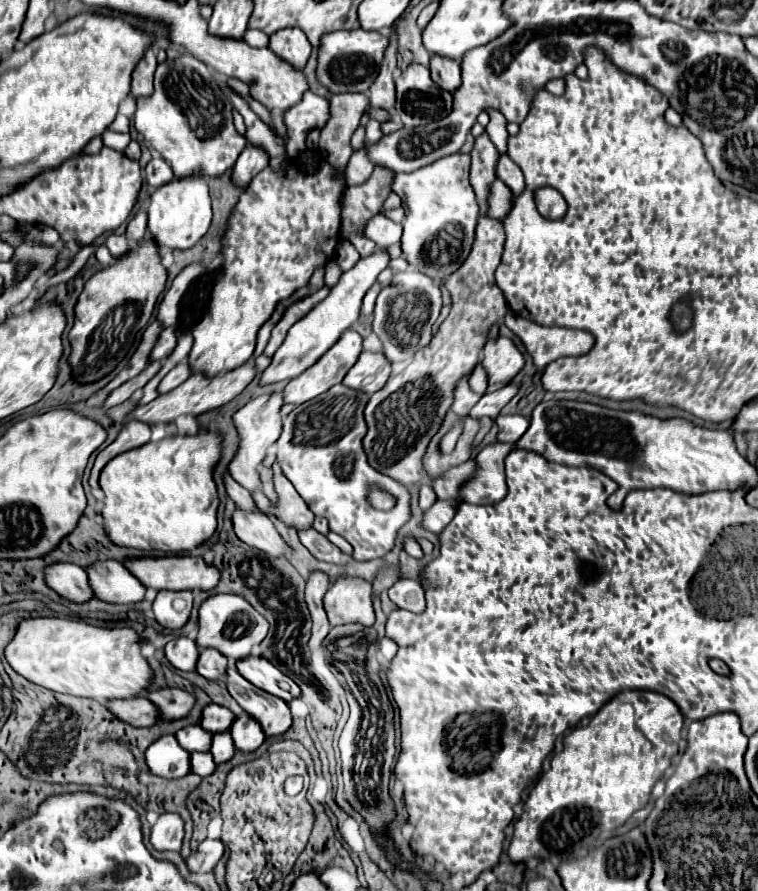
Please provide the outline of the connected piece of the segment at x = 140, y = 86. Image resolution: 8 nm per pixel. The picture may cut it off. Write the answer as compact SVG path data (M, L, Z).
M148 49L144 53L144 59L138 63L138 67L134 69L134 75L132 75L132 91L130 95L134 99L138 97L148 97L152 91L154 91L154 71L156 71L156 55L152 49Z

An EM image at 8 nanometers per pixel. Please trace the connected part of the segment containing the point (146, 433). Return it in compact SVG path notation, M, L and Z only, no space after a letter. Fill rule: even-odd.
M126 419L126 423L122 425L118 437L96 455L96 461L94 461L94 467L92 467L92 473L90 473L90 487L92 487L92 493L98 501L104 499L104 493L100 491L100 485L98 485L98 475L100 475L102 467L110 459L114 459L116 455L120 455L124 451L130 451L130 449L136 449L136 447L140 447L148 441L150 441L150 427L140 423L140 421Z

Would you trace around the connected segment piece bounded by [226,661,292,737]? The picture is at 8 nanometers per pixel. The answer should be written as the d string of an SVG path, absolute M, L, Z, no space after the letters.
M234 661L228 663L226 687L228 687L228 693L234 697L234 701L260 723L266 737L282 735L292 725L292 715L286 701L248 683L236 671Z

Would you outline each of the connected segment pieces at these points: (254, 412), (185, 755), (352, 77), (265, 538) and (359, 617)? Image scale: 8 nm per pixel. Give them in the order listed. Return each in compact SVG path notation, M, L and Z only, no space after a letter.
M264 393L260 397L250 399L246 405L242 405L234 415L234 427L238 431L238 451L234 455L234 459L230 461L228 469L232 473L232 477L244 485L248 491L254 491L256 485L260 485L256 467L262 463L266 449L278 441L280 433L282 433L282 417L280 417L280 407L282 407L282 393Z
M164 735L146 749L150 771L164 779L180 779L190 773L190 753L182 749L174 735Z
M334 31L322 37L322 45L318 49L318 81L328 87L332 93L364 93L374 81L378 65L382 63L384 51L388 45L388 37L380 31Z
M236 509L232 513L232 523L238 539L246 541L250 547L256 547L274 557L290 553L288 545L284 543L284 539L280 537L280 533L276 531L274 523L266 513L262 511L246 513L244 509Z
M356 577L338 579L324 595L324 611L332 627L346 623L360 623L364 627L372 627L372 585Z

